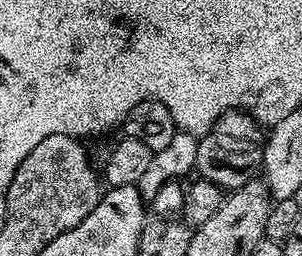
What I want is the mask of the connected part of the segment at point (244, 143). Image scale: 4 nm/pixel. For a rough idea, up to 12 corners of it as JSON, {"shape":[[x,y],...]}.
{"shape":[[225,111],[198,139],[197,174],[229,193],[262,166],[263,128]]}

